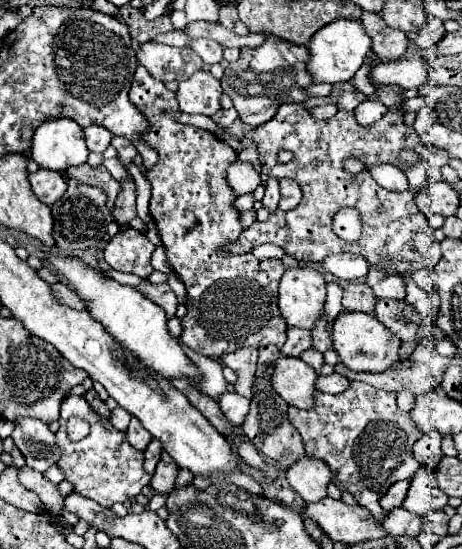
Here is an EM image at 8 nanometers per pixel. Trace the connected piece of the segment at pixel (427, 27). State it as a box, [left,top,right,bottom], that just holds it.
[415,18,445,50]

